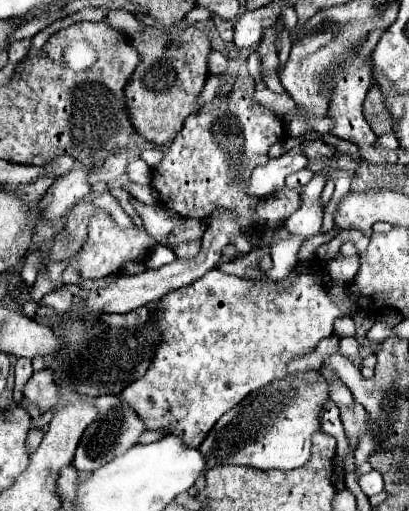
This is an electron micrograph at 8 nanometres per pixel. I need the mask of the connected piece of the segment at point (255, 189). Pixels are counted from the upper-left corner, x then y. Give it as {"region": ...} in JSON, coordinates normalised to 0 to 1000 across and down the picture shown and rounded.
{"region":[[[716,288],[692,307],[658,311],[658,319],[648,323],[628,323],[599,366],[604,382],[643,389],[648,382],[682,374],[697,362],[697,346],[716,335],[741,331],[746,323],[751,323],[751,307],[741,303],[736,288]]]}

